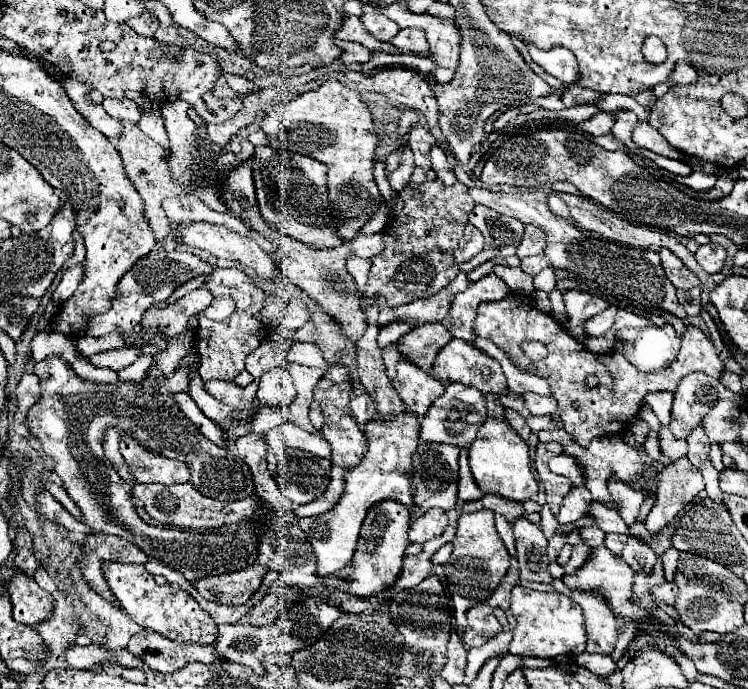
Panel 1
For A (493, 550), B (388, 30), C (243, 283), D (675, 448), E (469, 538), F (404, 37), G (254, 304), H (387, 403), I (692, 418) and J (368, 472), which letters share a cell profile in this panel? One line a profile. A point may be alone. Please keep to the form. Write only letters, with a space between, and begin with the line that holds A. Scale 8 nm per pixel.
A E
B
C G
D
F
H
I
J

